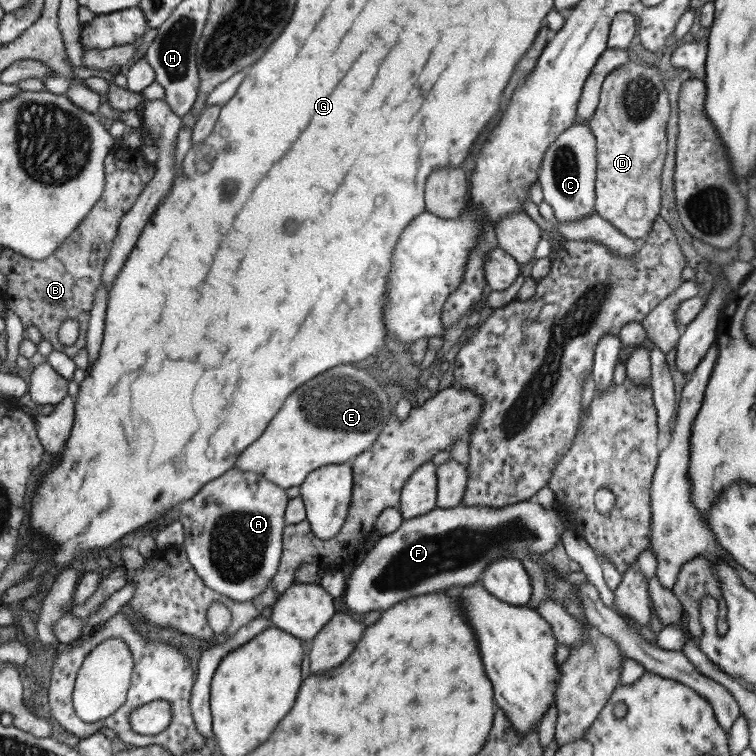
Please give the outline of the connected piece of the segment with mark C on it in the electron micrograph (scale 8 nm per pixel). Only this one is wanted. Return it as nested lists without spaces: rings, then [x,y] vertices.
[[[575,121],[557,135],[540,160],[537,174],[542,200],[552,208],[557,222],[583,219],[594,210],[596,141],[587,121]]]

